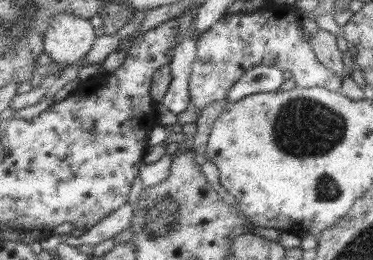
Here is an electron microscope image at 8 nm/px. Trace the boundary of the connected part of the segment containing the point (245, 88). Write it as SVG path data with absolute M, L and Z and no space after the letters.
M254 65L240 76L240 79L226 92L225 102L234 102L242 97L279 91L288 85L282 71L272 66Z

